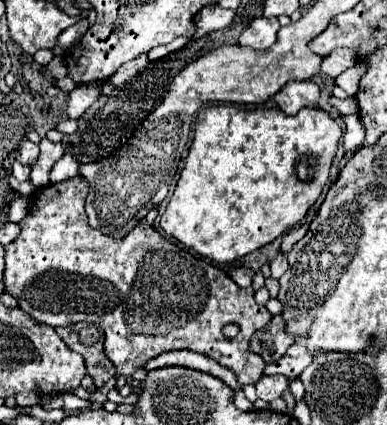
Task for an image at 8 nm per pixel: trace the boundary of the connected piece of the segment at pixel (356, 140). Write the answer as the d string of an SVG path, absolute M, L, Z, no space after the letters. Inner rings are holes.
M358 115L344 117L344 135L342 135L342 141L344 141L346 153L356 153L362 147L364 137L366 137L366 131L364 131L364 125L362 125L360 117Z

